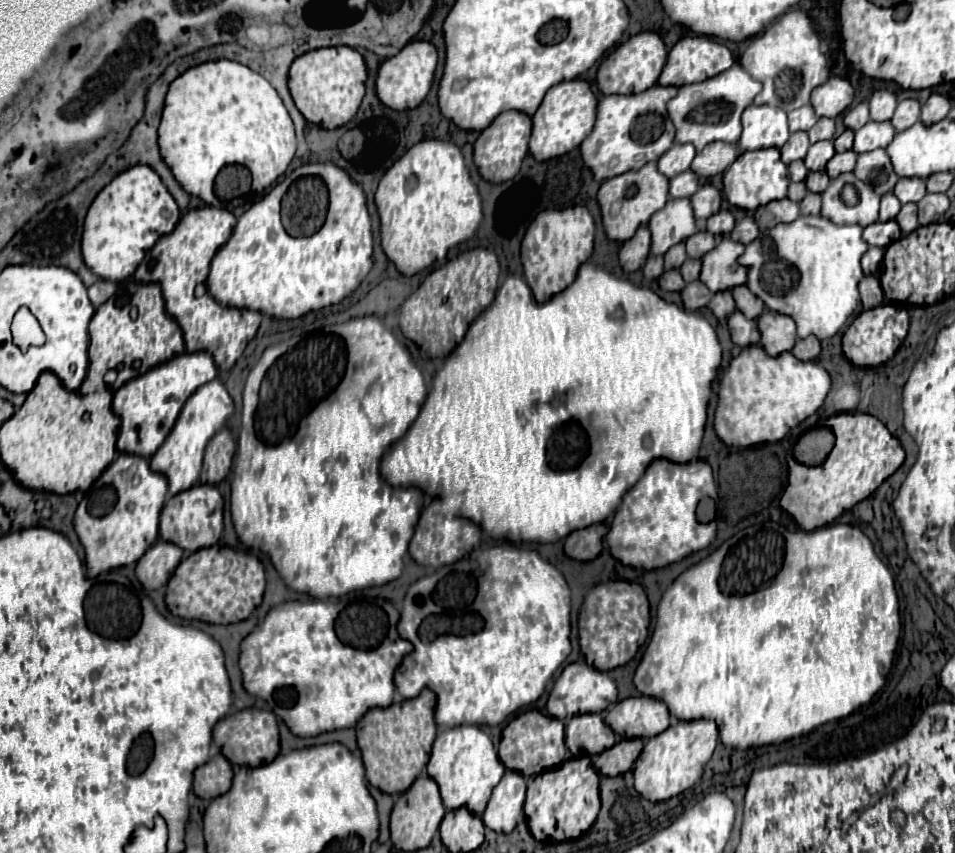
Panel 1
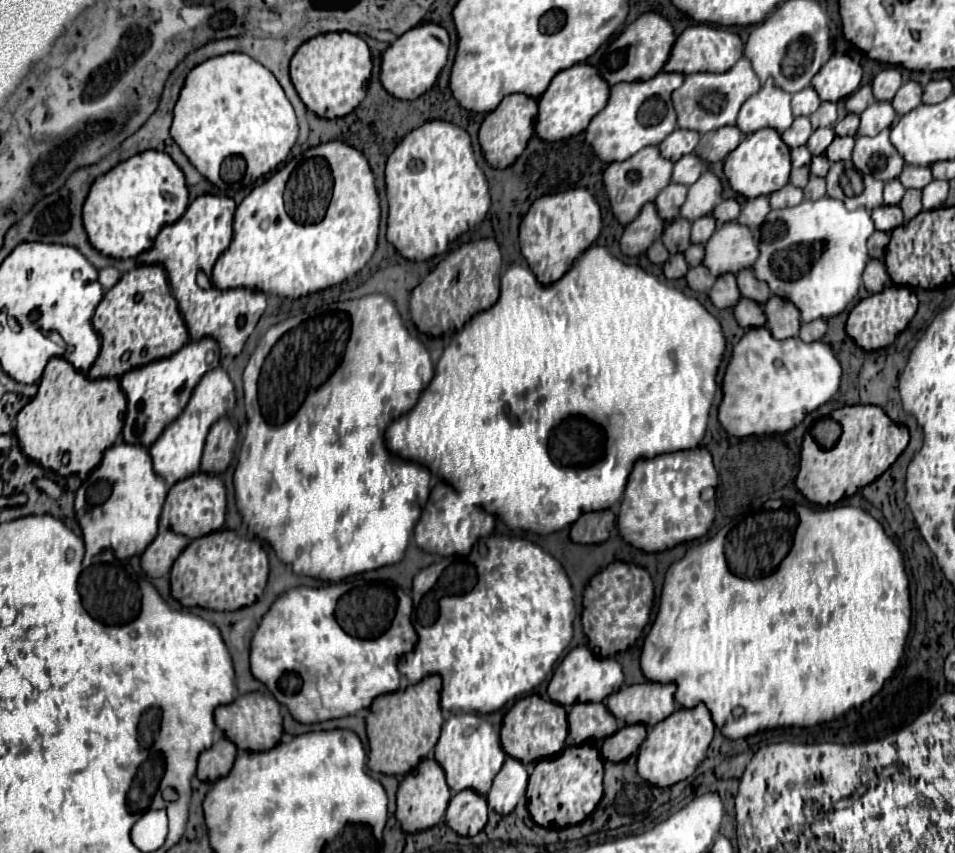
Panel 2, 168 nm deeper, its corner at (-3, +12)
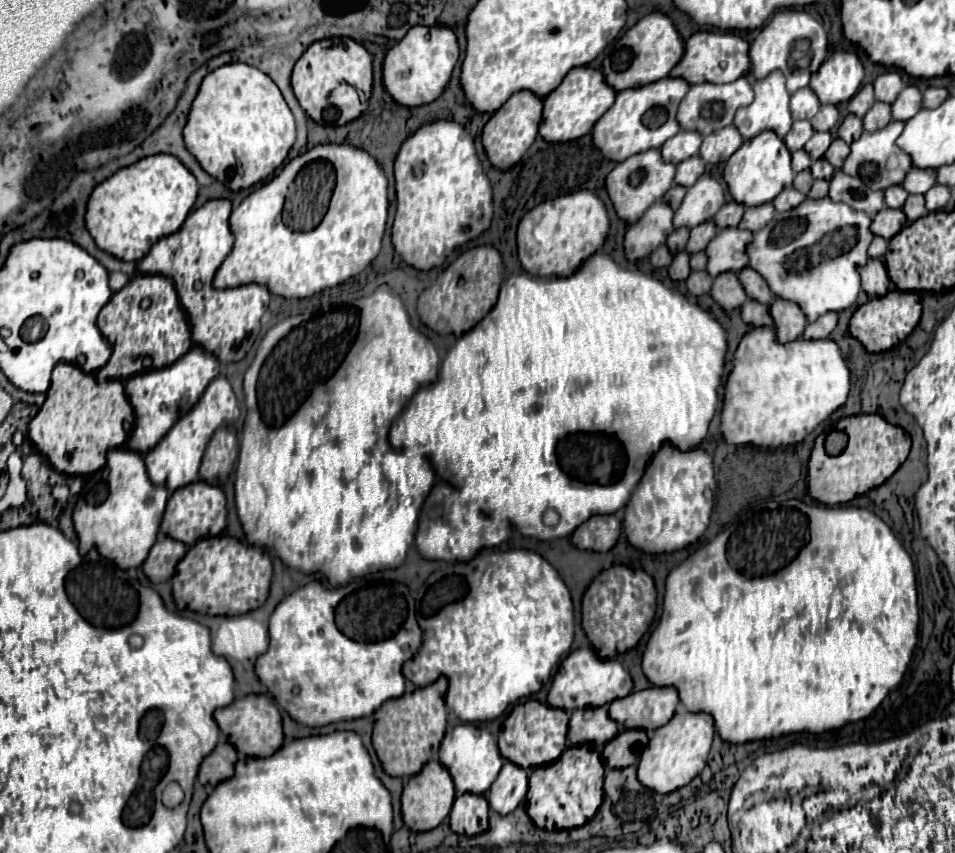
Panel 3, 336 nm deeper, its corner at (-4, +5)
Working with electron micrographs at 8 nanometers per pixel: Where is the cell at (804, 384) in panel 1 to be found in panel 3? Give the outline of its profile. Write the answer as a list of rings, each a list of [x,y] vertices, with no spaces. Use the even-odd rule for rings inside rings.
[[[752,328],[738,344],[734,354],[734,368],[726,380],[724,408],[722,408],[722,434],[728,444],[754,444],[754,446],[788,446],[798,444],[832,412],[836,412],[848,398],[850,370],[834,340],[794,340],[780,344],[776,330]]]

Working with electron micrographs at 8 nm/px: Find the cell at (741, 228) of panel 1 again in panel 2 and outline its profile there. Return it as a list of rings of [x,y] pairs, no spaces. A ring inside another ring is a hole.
[[[755,197],[755,199],[749,199],[743,205],[741,215],[739,215],[737,221],[741,225],[747,225],[749,229],[755,229],[755,227],[759,227],[765,221],[765,217],[767,217],[769,211],[771,211],[769,209],[769,199],[767,197]]]

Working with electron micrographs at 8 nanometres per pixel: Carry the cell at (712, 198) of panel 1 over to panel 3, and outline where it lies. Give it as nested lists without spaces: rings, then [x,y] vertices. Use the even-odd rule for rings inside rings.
[[[702,174],[694,186],[688,188],[680,208],[674,214],[674,228],[686,226],[694,228],[706,220],[712,220],[714,214],[724,204],[724,190],[710,174]]]

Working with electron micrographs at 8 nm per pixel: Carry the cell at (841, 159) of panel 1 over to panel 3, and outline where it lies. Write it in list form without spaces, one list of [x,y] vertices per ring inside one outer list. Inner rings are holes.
[[[834,138],[832,144],[830,144],[830,148],[826,150],[824,158],[826,158],[834,168],[840,168],[840,166],[844,164],[844,160],[846,160],[848,154],[850,154],[850,146],[848,146],[842,138]]]

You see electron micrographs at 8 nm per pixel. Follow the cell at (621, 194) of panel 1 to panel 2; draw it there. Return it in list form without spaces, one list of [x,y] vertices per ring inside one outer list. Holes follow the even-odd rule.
[[[645,147],[633,157],[629,157],[627,161],[611,163],[603,173],[603,183],[609,195],[615,219],[621,225],[629,225],[629,221],[637,217],[643,205],[653,203],[657,193],[661,193],[661,189],[665,189],[671,183],[671,171],[673,171],[673,163],[659,155],[659,147]]]

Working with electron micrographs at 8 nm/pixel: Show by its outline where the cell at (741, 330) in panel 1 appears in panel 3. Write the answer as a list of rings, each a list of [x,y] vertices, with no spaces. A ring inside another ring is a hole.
[[[748,298],[742,304],[742,320],[750,326],[772,326],[774,324],[772,316],[770,316],[770,308],[752,298]]]

